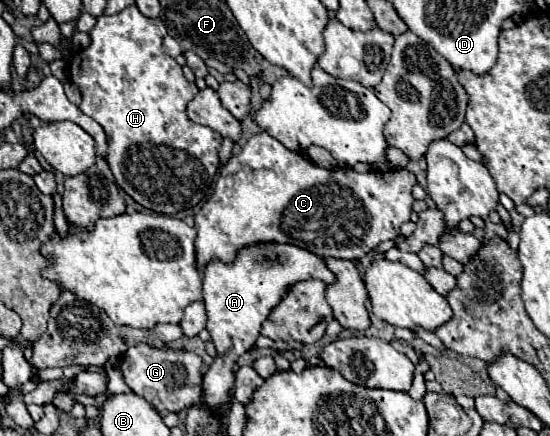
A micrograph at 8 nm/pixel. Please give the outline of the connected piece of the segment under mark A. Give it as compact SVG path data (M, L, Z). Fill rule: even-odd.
M259 242L259 244L251 244L251 246L241 248L241 250L237 252L235 260L229 262L229 264L225 264L225 262L221 262L221 260L211 260L211 262L205 266L205 270L203 270L203 304L205 304L205 312L207 312L207 330L209 330L209 334L211 334L211 340L213 340L215 348L217 348L217 358L215 358L215 362L211 364L211 368L207 370L207 374L203 376L205 402L211 402L211 406L227 406L227 410L229 410L229 402L231 402L231 386L235 384L233 362L235 362L241 354L247 352L247 346L255 346L255 340L257 340L259 334L261 334L261 326L263 326L263 322L267 320L267 316L271 314L271 310L283 300L283 296L289 292L289 288L291 288L293 284L301 282L301 280L311 280L311 278L313 278L313 280L321 280L321 282L325 282L325 284L335 284L335 274L327 268L325 258L321 258L321 256L309 252L309 250L303 250L303 248L299 248L299 246L293 246L293 244L279 244L279 242Z

